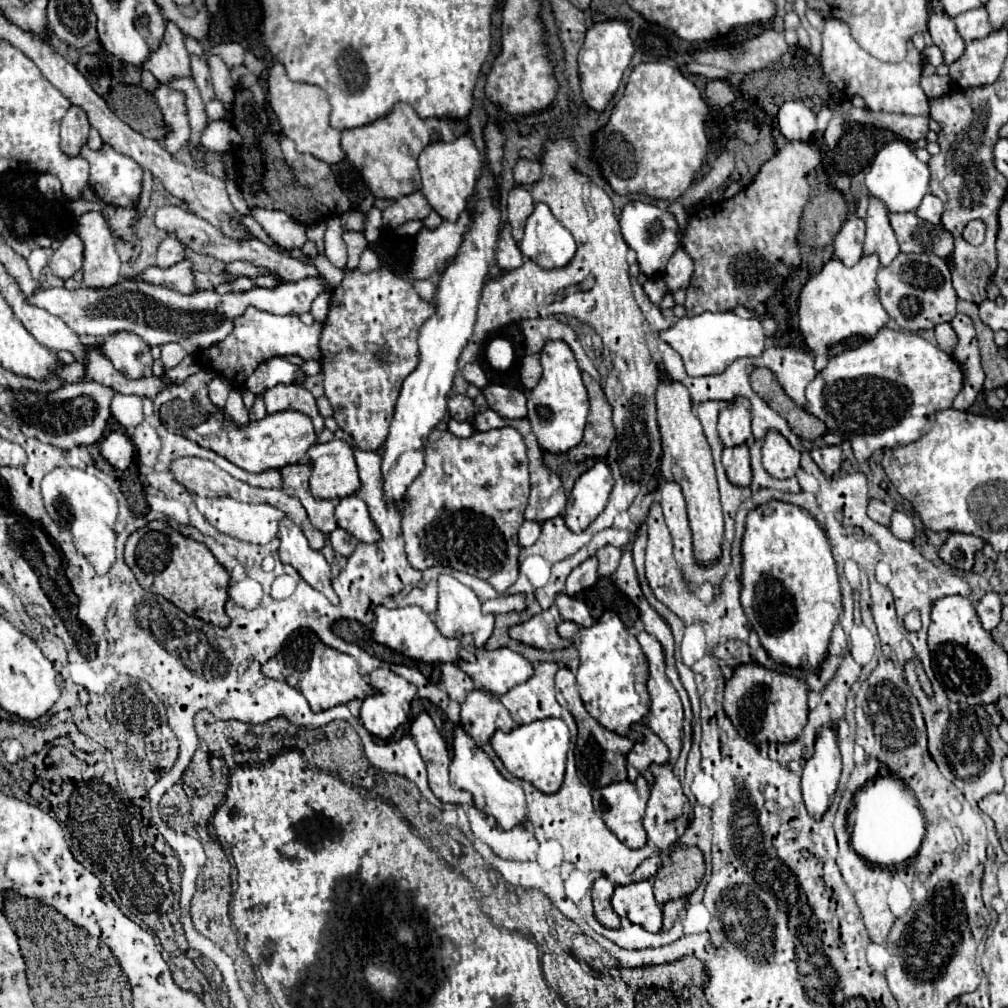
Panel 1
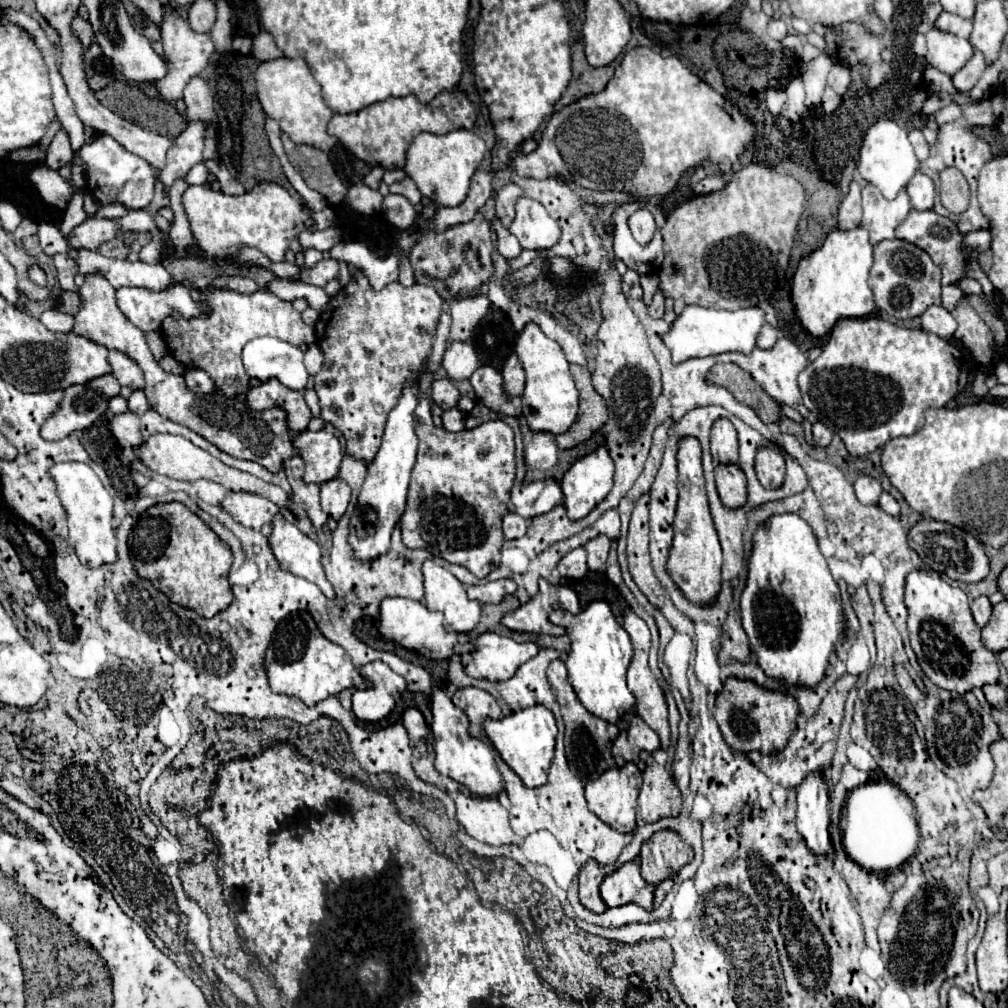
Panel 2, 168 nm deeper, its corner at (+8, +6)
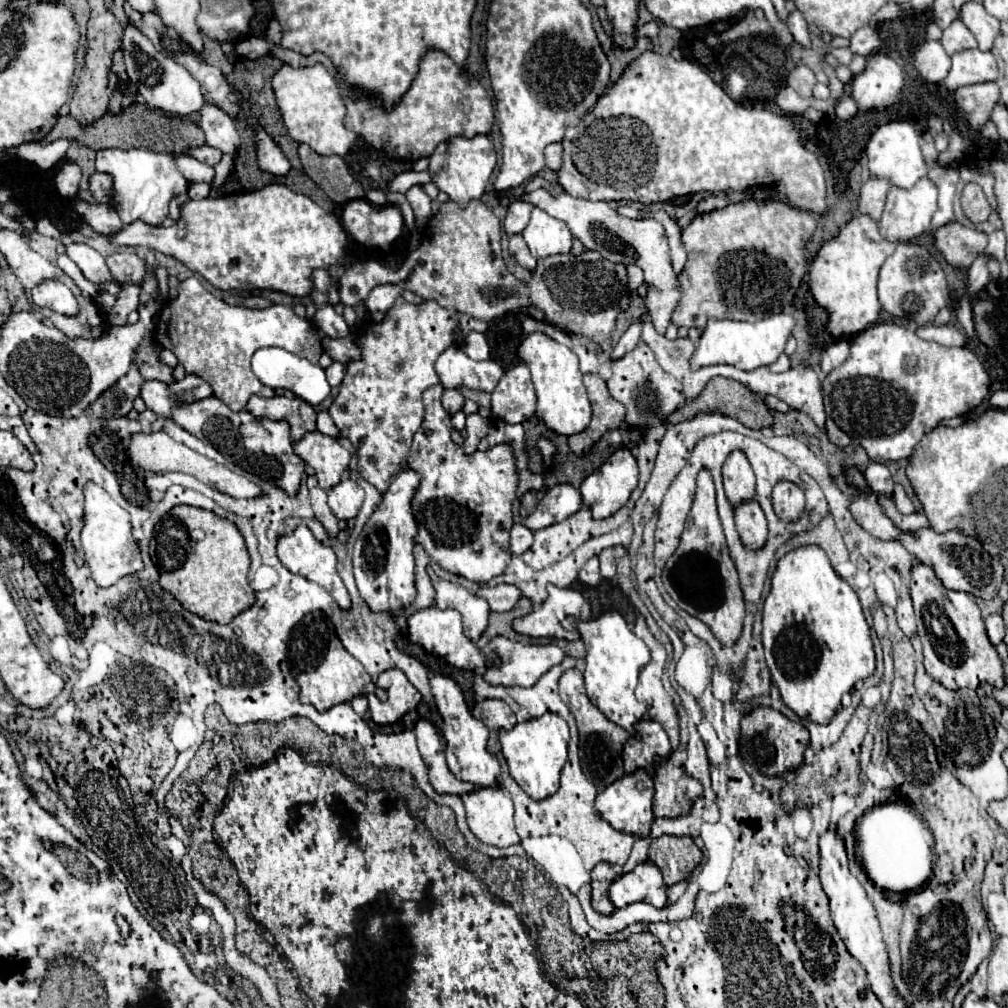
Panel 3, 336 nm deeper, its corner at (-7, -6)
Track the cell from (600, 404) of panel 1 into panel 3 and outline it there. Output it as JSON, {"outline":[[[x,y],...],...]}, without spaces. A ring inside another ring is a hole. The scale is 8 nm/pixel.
{"outline":[[[585,374],[583,384],[589,394],[593,418],[583,432],[569,436],[569,448],[577,456],[587,454],[607,430],[615,430],[625,422],[625,406],[609,394],[607,384],[599,378],[599,374]]]}

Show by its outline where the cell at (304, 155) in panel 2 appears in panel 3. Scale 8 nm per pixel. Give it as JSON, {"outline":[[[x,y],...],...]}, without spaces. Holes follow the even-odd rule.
{"outline":[[[307,144],[299,146],[299,158],[301,158],[301,164],[303,164],[307,176],[315,184],[319,184],[333,202],[345,204],[347,200],[365,196],[363,186],[349,174],[343,158],[321,156],[321,154],[313,152]]]}

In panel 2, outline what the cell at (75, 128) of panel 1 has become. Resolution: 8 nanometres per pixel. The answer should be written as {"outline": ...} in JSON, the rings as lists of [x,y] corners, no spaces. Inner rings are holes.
{"outline":[[[58,130],[54,140],[48,146],[48,154],[46,154],[46,166],[56,170],[60,168],[60,164],[66,164],[74,158],[74,152],[70,148],[70,138],[66,130]]]}

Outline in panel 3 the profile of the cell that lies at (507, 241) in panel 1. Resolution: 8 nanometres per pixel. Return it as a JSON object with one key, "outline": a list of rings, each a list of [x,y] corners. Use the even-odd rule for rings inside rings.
{"outline":[[[521,234],[509,236],[509,252],[515,256],[515,260],[517,260],[523,268],[527,268],[527,270],[533,270],[533,268],[535,268],[537,260],[531,256],[531,252],[529,252],[529,248],[527,248],[527,244],[525,244],[525,240],[523,240]]]}

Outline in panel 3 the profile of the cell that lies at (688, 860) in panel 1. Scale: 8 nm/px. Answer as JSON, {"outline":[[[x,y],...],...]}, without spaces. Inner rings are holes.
{"outline":[[[659,836],[649,846],[649,860],[659,866],[667,886],[685,880],[703,860],[691,836]]]}

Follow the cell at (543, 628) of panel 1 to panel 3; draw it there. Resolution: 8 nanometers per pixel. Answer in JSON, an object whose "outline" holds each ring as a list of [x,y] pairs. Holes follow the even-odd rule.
{"outline":[[[549,584],[547,587],[548,597],[541,608],[513,620],[513,628],[519,632],[519,634],[527,634],[527,636],[535,636],[535,638],[565,638],[565,640],[577,640],[577,632],[567,632],[563,626],[561,626],[561,619],[567,616],[573,616],[569,614],[567,610],[589,610],[589,619],[591,618],[591,606],[588,600],[579,592],[572,588],[557,588],[553,584]]]}

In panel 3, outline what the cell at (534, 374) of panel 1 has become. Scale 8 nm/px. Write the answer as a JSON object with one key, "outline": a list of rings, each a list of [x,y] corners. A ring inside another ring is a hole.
{"outline":[[[527,364],[509,368],[491,394],[491,414],[509,424],[521,424],[535,414],[537,396]]]}

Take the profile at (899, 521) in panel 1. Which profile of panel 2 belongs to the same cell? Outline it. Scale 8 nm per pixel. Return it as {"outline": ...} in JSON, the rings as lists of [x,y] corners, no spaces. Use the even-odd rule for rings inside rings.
{"outline":[[[882,492],[878,506],[880,506],[886,514],[890,514],[890,516],[900,516],[900,504],[898,504],[888,492]]]}

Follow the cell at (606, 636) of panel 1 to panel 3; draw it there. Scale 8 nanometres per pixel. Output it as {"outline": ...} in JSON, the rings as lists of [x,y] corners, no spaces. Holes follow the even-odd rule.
{"outline":[[[605,612],[599,618],[579,622],[577,630],[581,632],[581,638],[585,642],[585,688],[589,700],[615,724],[625,728],[627,732],[633,732],[633,726],[645,718],[647,708],[641,704],[633,690],[637,686],[637,678],[641,668],[649,662],[649,648],[641,638],[637,638],[625,618],[619,612]]]}

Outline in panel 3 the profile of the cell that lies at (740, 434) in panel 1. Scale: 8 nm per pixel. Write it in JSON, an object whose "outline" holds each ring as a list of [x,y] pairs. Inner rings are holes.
{"outline":[[[731,452],[723,464],[723,486],[727,502],[737,508],[755,498],[755,474],[743,452]]]}

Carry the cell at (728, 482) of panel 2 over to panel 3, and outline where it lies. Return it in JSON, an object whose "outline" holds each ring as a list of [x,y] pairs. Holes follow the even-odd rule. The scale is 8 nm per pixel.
{"outline":[[[755,500],[741,504],[735,508],[735,524],[737,532],[741,536],[741,542],[749,550],[759,550],[767,542],[767,520],[763,516],[763,510]]]}

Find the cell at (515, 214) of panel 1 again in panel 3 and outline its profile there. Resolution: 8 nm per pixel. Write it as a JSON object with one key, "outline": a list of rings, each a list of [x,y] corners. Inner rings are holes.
{"outline":[[[515,200],[509,204],[507,208],[507,216],[505,216],[505,222],[503,222],[503,228],[505,232],[511,236],[511,234],[519,234],[525,230],[525,226],[529,224],[529,216],[531,216],[531,210],[533,206],[523,202],[523,200]]]}

